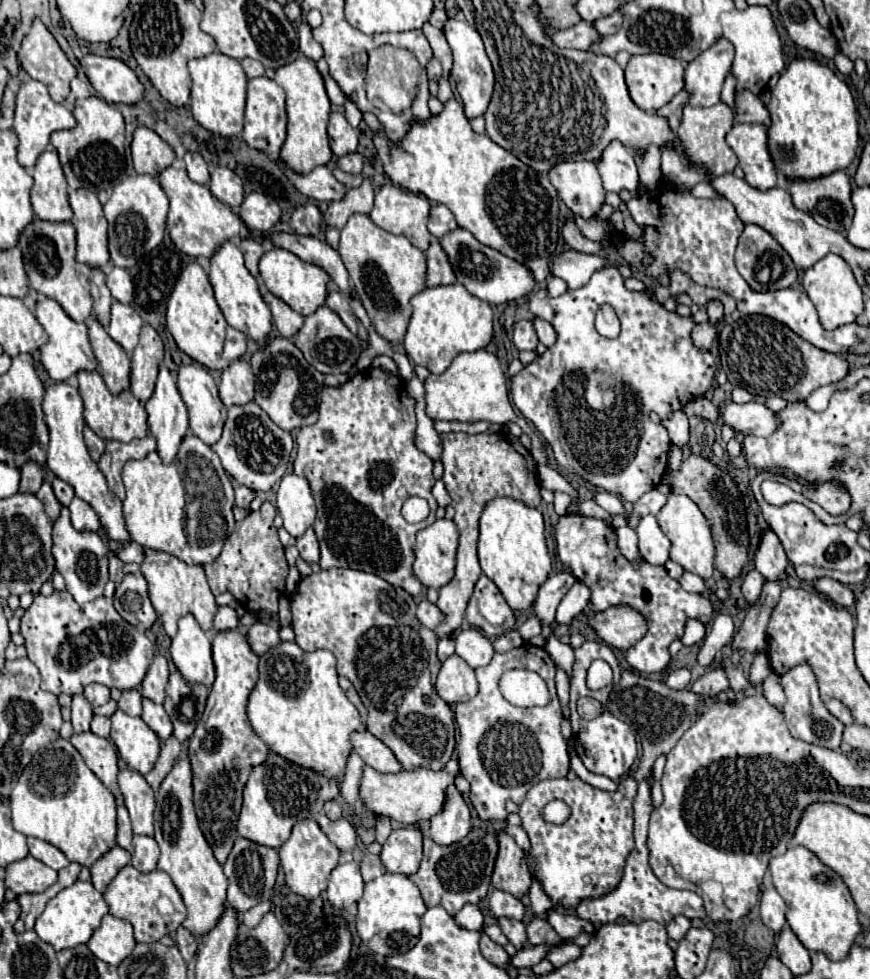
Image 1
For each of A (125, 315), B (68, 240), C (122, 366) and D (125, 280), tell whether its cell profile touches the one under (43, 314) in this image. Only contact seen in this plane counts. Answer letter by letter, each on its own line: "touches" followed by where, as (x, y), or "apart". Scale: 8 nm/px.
A: apart
B: touches (63, 309)
C: touches (91, 346)
D: apart

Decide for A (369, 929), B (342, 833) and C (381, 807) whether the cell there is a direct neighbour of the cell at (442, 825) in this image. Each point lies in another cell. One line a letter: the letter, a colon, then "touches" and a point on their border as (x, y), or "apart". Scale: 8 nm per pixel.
A: apart
B: apart
C: touches (443, 801)

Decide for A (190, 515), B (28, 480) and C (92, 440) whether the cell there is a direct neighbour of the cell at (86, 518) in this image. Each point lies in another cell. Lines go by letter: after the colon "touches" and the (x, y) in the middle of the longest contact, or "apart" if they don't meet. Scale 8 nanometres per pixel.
A: apart
B: apart
C: apart

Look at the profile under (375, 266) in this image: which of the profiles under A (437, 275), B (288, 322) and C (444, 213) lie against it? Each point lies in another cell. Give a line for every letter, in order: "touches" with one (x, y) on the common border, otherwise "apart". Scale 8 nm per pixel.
A: touches (425, 269)
B: apart
C: apart

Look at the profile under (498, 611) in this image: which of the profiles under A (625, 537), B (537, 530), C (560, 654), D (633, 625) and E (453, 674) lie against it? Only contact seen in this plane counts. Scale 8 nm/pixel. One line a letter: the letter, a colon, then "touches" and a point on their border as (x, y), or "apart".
A: apart
B: touches (500, 591)
C: apart
D: apart
E: apart

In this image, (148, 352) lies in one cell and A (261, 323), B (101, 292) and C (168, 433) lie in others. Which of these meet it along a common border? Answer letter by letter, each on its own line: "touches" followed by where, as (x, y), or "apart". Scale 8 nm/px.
A: apart
B: apart
C: touches (154, 384)

